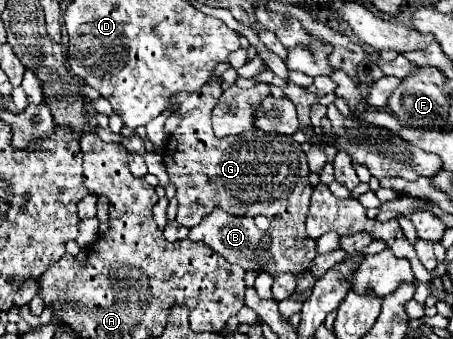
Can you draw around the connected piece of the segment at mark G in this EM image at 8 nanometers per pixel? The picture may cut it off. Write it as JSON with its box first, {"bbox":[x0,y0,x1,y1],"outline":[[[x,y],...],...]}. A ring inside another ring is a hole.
{"bbox":[163,75,317,277],"outline":[[[215,75],[195,93],[179,93],[169,101],[169,107],[177,105],[173,115],[179,117],[179,127],[163,147],[163,163],[177,189],[179,205],[175,221],[191,229],[213,209],[223,209],[239,217],[265,215],[271,223],[267,229],[267,255],[273,269],[265,267],[263,273],[271,277],[299,273],[307,269],[317,255],[317,241],[305,233],[305,217],[313,193],[307,155],[293,137],[263,133],[261,129],[217,139],[211,129],[211,111],[222,93],[221,79]]]}

